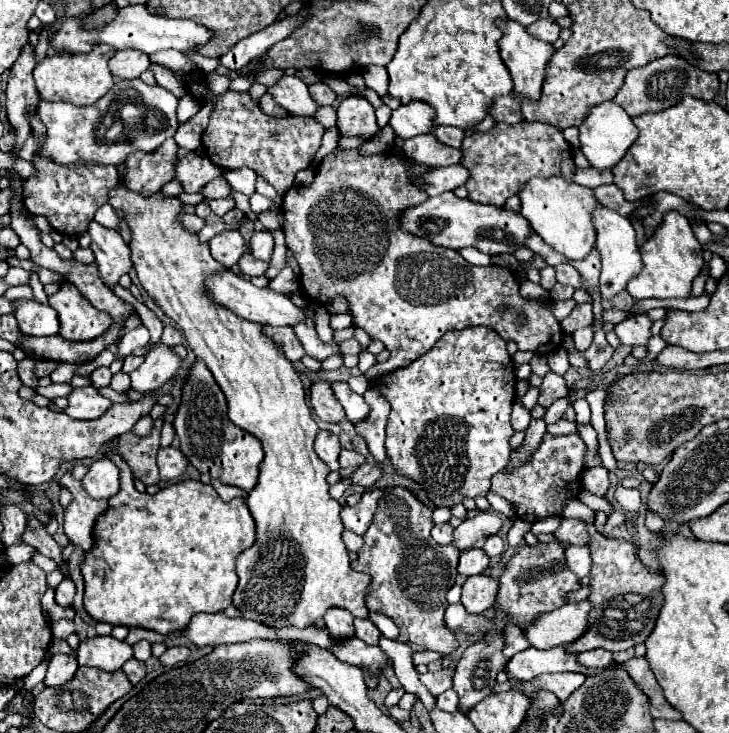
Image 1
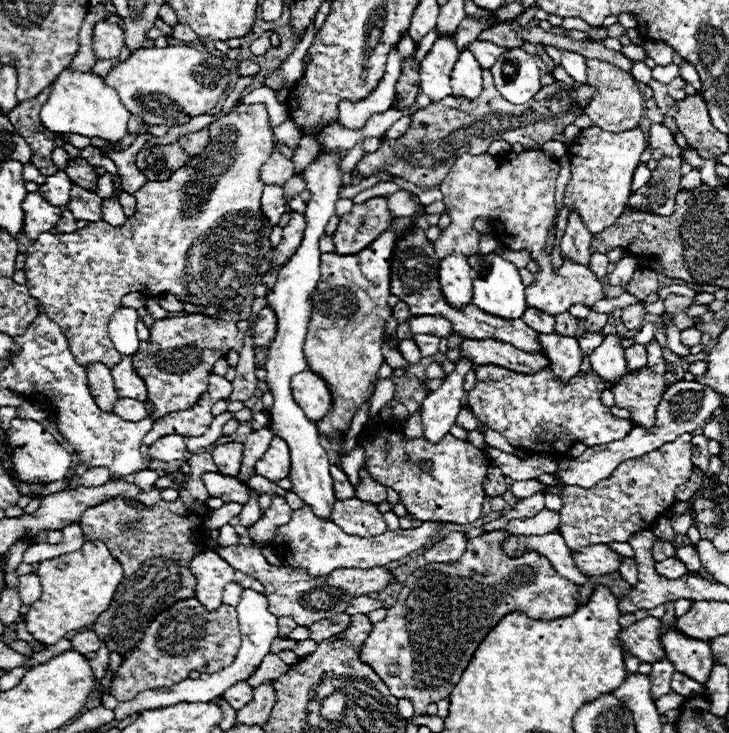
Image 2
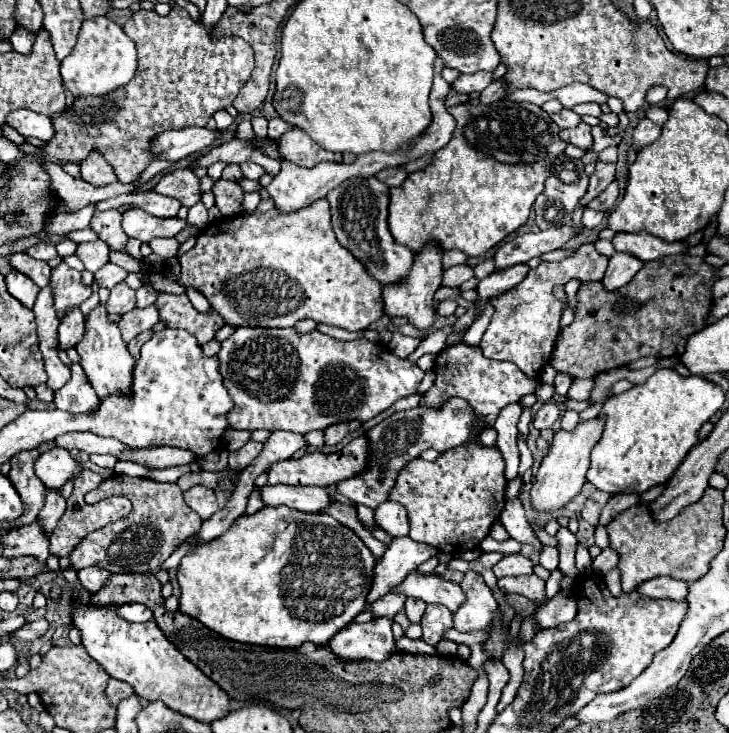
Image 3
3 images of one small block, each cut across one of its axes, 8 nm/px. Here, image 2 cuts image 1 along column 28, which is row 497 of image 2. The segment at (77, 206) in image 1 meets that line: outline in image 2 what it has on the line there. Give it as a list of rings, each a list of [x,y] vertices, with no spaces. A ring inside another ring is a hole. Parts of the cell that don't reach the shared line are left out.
[[[208,452],[192,454],[188,464],[190,474],[184,478],[186,488],[180,488],[180,496],[176,500],[160,500],[154,506],[140,508],[142,504],[138,500],[114,498],[88,508],[80,518],[84,538],[104,540],[108,550],[122,562],[124,568],[124,580],[118,586],[110,608],[100,614],[92,628],[108,650],[120,654],[122,658],[138,646],[152,618],[168,610],[174,602],[194,596],[194,574],[190,572],[188,562],[204,550],[206,538],[202,534],[202,526],[208,514],[206,502],[210,500],[202,474],[218,472],[218,466]],[[128,526],[134,528],[128,530]]]

